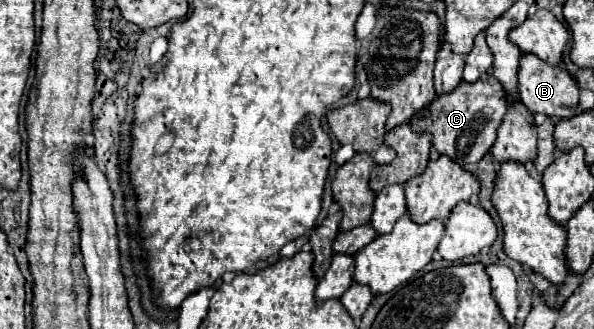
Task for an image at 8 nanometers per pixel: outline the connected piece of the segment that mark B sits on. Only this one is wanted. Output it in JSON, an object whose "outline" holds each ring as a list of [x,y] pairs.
{"outline":[[[524,54],[518,70],[518,82],[520,100],[534,114],[546,114],[550,118],[570,118],[578,112],[578,84],[566,70],[550,66],[534,54]]]}

